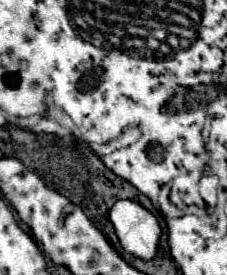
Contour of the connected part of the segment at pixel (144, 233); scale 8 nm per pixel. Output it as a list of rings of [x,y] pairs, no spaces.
[[[128,199],[116,201],[116,205],[110,209],[110,221],[128,253],[140,259],[152,259],[156,255],[160,225],[148,209]]]

